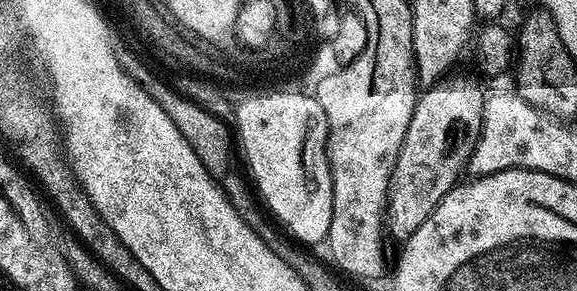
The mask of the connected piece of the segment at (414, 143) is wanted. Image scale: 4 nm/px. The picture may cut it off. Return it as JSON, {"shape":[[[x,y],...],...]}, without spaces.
{"shape":[[[444,79],[436,82],[422,91],[415,101],[413,118],[409,118],[409,126],[405,130],[405,142],[401,142],[401,150],[397,154],[397,162],[391,171],[391,181],[387,183],[387,211],[385,213],[385,228],[396,242],[408,240],[433,214],[435,207],[445,198],[450,188],[454,188],[471,159],[471,151],[479,141],[479,131],[483,125],[484,89],[479,89],[471,80]]]}

